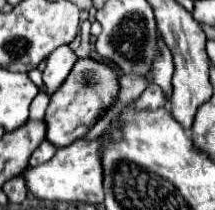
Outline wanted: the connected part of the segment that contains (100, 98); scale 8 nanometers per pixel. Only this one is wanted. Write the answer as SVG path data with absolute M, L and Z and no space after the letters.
M82 58L74 64L68 78L62 82L62 86L50 96L50 106L46 110L44 122L48 126L46 140L50 140L54 146L62 148L72 144L78 138L84 138L88 130L100 120L100 116L110 108L120 92L120 78L114 68L108 64L94 60L94 58Z

